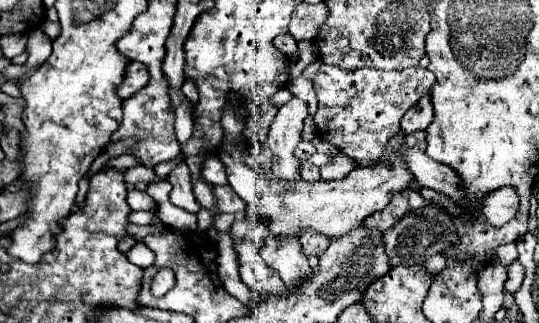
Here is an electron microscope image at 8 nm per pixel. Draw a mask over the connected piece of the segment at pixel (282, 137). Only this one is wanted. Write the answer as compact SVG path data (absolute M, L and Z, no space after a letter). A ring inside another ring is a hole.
M293 96L283 104L271 122L267 134L267 146L273 152L271 172L277 178L297 182L301 180L301 160L295 156L295 146L301 140L303 120L307 118L307 102Z

